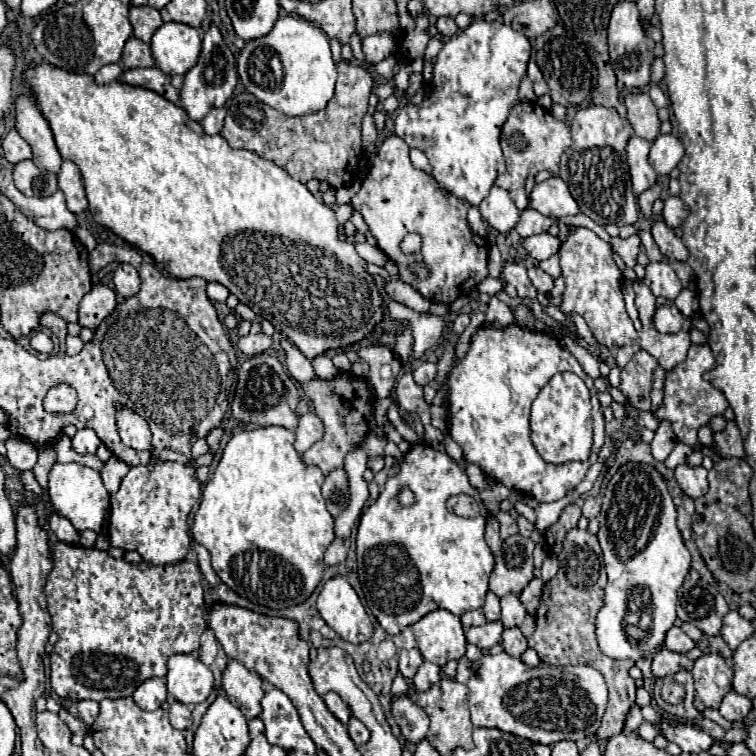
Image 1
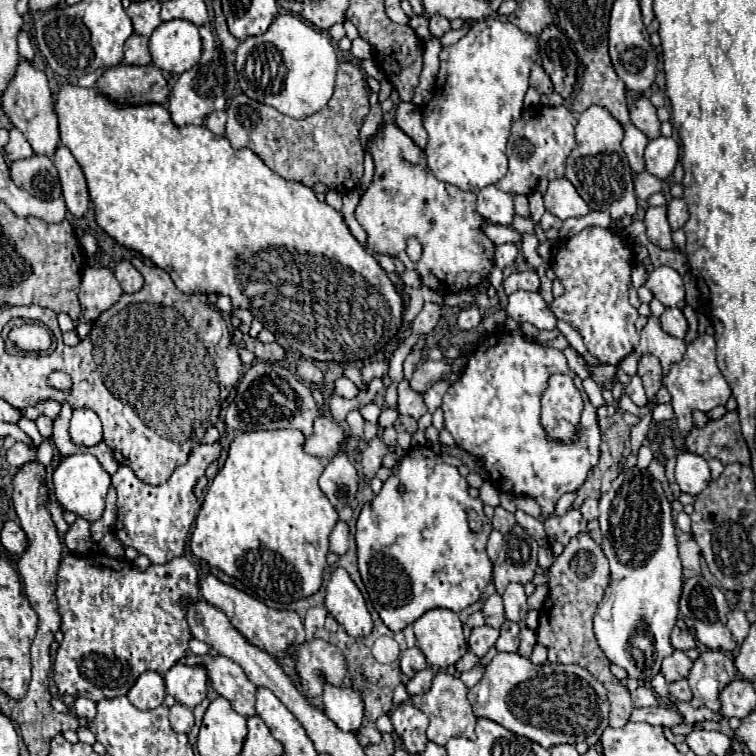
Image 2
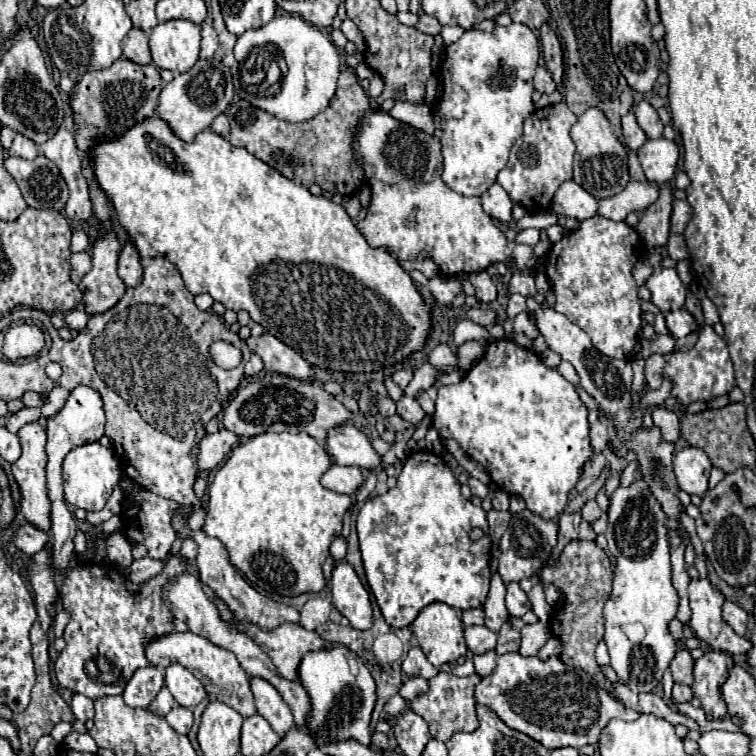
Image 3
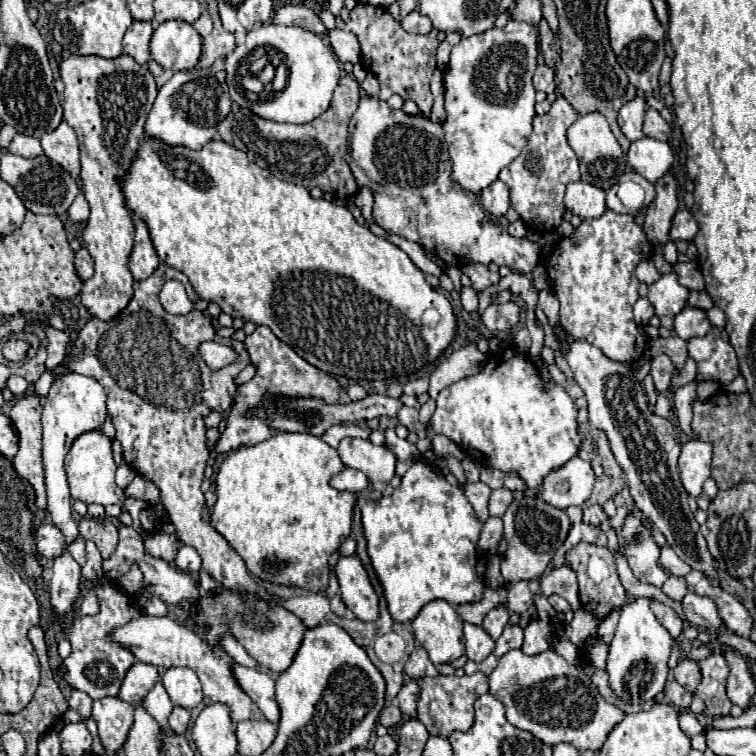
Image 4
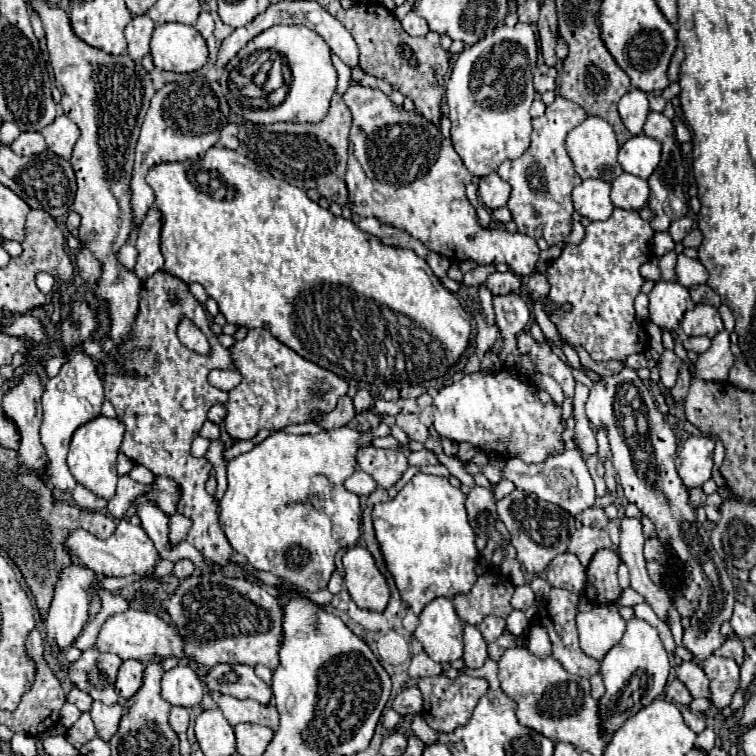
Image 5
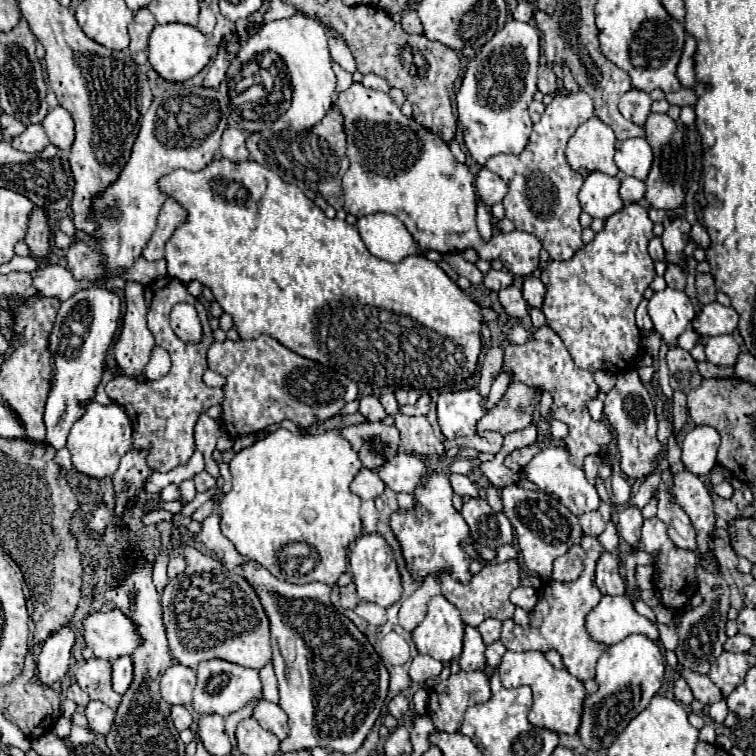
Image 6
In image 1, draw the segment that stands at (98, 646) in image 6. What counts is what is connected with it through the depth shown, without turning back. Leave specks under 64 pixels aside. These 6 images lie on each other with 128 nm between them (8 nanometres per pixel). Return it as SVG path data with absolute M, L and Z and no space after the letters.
M230 660L222 672L222 690L234 706L250 720L260 714L260 700L264 696L262 678L246 670L238 660Z

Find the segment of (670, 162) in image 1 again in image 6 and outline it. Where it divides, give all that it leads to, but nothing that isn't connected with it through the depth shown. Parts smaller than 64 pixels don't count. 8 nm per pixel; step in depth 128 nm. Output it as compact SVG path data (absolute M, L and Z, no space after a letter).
M628 138L620 142L614 162L622 174L646 180L652 164L652 148L646 138Z

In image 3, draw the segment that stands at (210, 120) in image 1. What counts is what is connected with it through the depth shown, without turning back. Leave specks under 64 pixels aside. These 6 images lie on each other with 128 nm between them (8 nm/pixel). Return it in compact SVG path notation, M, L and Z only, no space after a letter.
M220 114L220 116L212 122L212 132L220 134L222 138L228 138L228 136L230 136L230 128L226 114Z

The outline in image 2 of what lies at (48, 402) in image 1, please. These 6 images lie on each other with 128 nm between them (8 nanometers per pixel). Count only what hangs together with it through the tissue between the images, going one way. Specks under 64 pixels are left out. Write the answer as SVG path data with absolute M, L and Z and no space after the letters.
M54 372L54 374L48 376L48 384L54 386L54 388L60 388L60 390L66 390L66 388L70 388L72 382L68 380L68 374L64 374L64 372Z

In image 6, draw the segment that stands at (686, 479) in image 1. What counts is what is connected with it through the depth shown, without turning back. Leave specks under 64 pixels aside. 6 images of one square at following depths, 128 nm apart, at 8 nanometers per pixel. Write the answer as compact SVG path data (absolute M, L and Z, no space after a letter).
M696 426L682 442L682 462L686 470L698 476L706 476L716 464L716 452L720 446L720 434L712 426Z

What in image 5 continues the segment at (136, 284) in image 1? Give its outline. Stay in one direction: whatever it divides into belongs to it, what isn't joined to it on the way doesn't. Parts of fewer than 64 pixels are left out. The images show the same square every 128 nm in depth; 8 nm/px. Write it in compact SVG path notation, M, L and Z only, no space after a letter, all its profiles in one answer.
M150 208L144 224L140 226L136 240L136 248L140 256L134 272L140 280L150 278L154 272L162 270L164 266L164 256L160 252L160 230L162 230L162 214L158 208Z

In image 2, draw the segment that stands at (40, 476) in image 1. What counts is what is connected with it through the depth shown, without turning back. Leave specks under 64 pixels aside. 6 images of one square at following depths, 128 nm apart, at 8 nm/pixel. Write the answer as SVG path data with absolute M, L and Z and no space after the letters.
M44 440L44 442L38 446L38 460L40 460L44 466L50 466L52 458L54 458L54 450L52 450L50 442Z

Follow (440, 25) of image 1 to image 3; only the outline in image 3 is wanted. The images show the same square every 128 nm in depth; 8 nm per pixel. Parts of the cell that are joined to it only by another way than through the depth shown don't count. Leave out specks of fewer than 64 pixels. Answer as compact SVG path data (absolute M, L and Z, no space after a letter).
M424 12L418 16L418 22L414 24L414 28L416 28L418 32L422 32L422 34L430 34L430 36L440 34L440 30L442 30L440 22L438 22L434 16L428 16L428 14L424 14Z

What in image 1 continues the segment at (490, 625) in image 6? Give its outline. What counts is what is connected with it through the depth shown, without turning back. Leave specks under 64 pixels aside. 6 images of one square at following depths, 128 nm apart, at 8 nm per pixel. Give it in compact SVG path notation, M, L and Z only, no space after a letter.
M488 592L488 594L486 594L486 604L484 604L482 612L484 612L484 616L486 616L490 622L500 620L500 600L498 600L498 596L496 596L494 592Z

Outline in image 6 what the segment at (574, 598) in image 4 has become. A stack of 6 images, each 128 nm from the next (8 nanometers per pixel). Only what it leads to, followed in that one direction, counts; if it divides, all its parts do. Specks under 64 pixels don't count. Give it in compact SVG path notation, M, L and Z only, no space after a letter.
M574 544L572 548L568 548L568 552L560 558L556 558L554 562L554 580L560 582L568 582L568 580L576 580L582 572L582 546Z

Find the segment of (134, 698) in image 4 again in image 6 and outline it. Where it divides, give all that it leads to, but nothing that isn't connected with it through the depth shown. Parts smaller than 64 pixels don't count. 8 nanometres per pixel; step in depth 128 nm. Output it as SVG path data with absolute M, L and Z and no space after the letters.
M120 656L112 662L112 688L118 694L124 694L132 682L132 658Z

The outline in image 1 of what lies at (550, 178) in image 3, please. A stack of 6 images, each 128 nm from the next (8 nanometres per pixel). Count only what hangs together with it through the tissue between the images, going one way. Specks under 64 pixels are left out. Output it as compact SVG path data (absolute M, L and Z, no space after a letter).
M520 102L516 108L512 108L504 128L502 128L502 150L506 156L506 172L496 178L496 184L504 190L522 188L526 178L536 176L540 170L548 170L552 176L558 176L560 168L560 156L566 148L572 146L570 128L564 120L556 120L552 114L546 116L542 106L536 102Z

